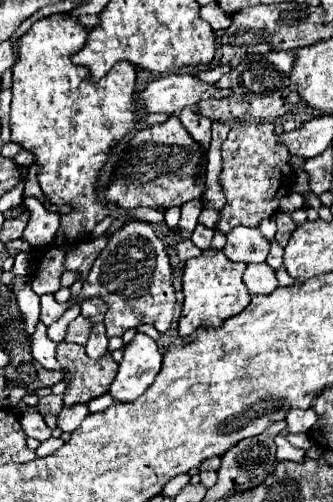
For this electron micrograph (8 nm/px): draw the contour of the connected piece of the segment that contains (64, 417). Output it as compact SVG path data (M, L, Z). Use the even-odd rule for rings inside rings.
M75 404L75 406L65 406L59 414L57 414L57 428L61 428L63 432L73 432L89 414L85 404Z

